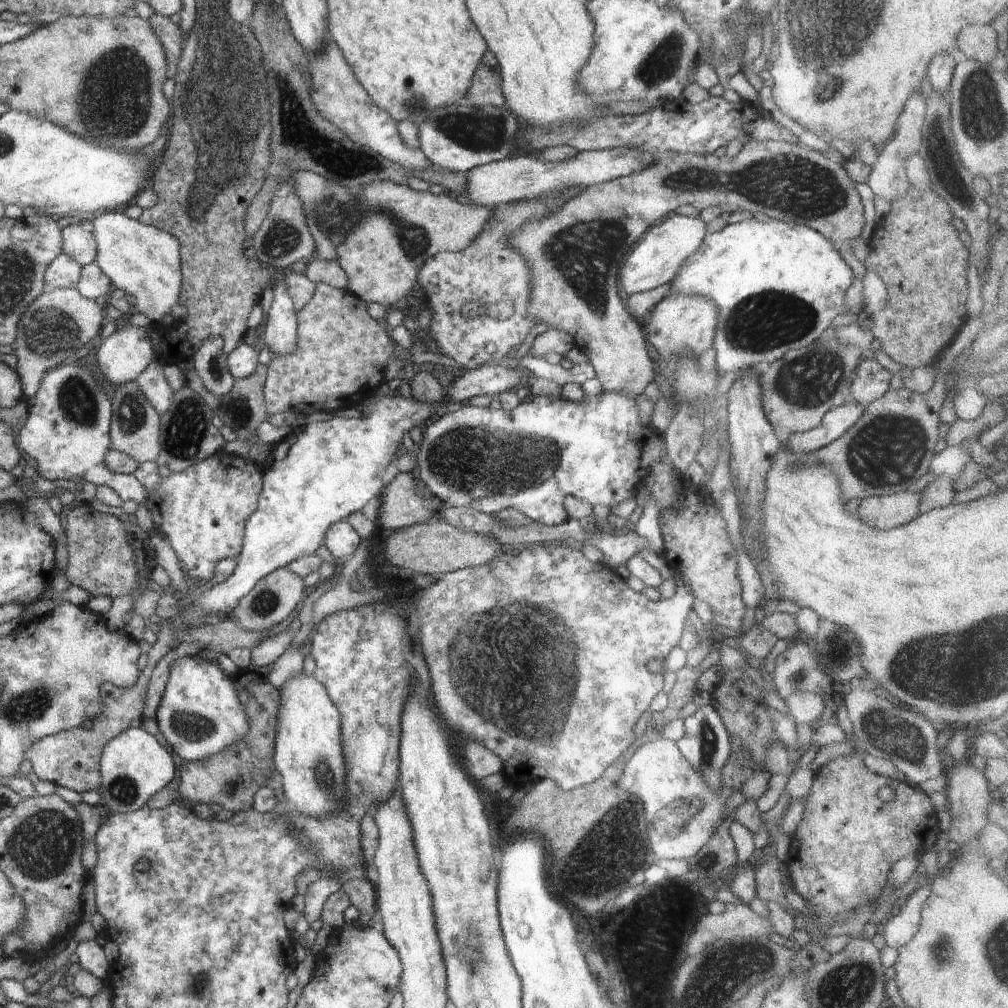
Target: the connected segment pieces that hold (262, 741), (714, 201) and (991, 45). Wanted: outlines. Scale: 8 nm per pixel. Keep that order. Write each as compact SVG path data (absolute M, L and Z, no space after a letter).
M234 676L232 678L232 684L237 690L239 701L241 702L241 705L243 706L243 709L245 710L245 713L247 714L247 721L249 722L249 729L246 731L246 734L241 738L238 739L233 745L230 745L228 748L225 748L224 750L218 751L216 754L210 755L209 757L203 758L202 760L197 761L190 761L190 762L184 762L184 764L179 768L179 775L180 775L180 786L179 786L179 792L178 794L185 800L185 803L187 803L186 807L189 806L189 803L193 804L221 804L223 808L226 810L232 810L234 813L236 811L247 809L252 807L252 803L256 794L256 791L259 788L265 787L269 784L269 780L271 779L271 776L275 772L275 764L273 763L273 746L274 746L274 739L275 739L275 720L277 717L277 706L278 706L278 695L279 690L274 688L267 680L264 681L258 681L252 679L248 684L242 686L239 683L239 677Z
M752 139L749 143L744 143L738 154L732 157L725 155L722 156L722 158L718 158L712 153L703 155L674 152L657 154L654 156L653 161L643 169L631 172L623 177L615 178L614 180L609 180L608 182L587 186L585 190L578 194L578 196L574 196L566 202L564 201L564 204L556 212L553 212L552 215L548 215L545 219L537 221L536 223L528 223L511 237L511 243L523 252L527 263L531 266L531 291L529 294L527 315L531 319L534 319L537 324L546 322L546 324L550 324L552 329L567 332L572 336L574 342L577 343L588 356L589 361L592 363L595 377L600 380L600 384L603 386L604 391L622 389L636 397L640 393L644 393L644 389L650 382L659 379L659 375L654 370L653 361L650 359L646 349L644 326L642 323L636 322L636 320L631 317L625 304L620 301L618 290L616 288L616 278L618 278L618 274L621 271L621 265L627 259L630 250L643 239L645 232L650 227L662 222L664 218L675 214L680 206L686 206L686 204L692 204L694 208L698 208L700 211L704 210L704 208L710 208L710 206L716 206L716 208L721 208L724 211L725 216L732 212L742 212L743 210L751 212L753 215L757 212L763 212L766 216L769 216L770 219L789 223L794 222L810 227L811 229L818 231L821 235L824 235L838 248L845 248L848 240L854 240L854 238L860 237L862 227L864 226L862 201L858 195L858 191L856 191L855 183L847 175L843 164L833 162L832 159L804 144L790 144L789 142L770 139L763 141Z
M970 23L958 33L957 50L968 59L992 62L997 42L998 34L990 24L979 26Z

